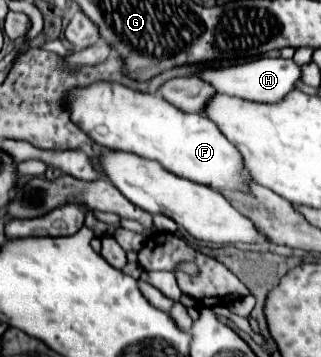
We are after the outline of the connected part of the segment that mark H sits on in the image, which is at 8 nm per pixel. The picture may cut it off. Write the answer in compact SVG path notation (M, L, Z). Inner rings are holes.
M258 59L252 63L244 63L244 65L234 65L234 67L224 67L224 69L208 69L202 73L202 79L206 79L208 83L212 83L218 93L224 95L234 95L240 99L248 99L248 101L258 101L258 103L276 103L282 101L288 93L296 91L296 83L302 81L302 69L300 65L294 63L294 59Z

